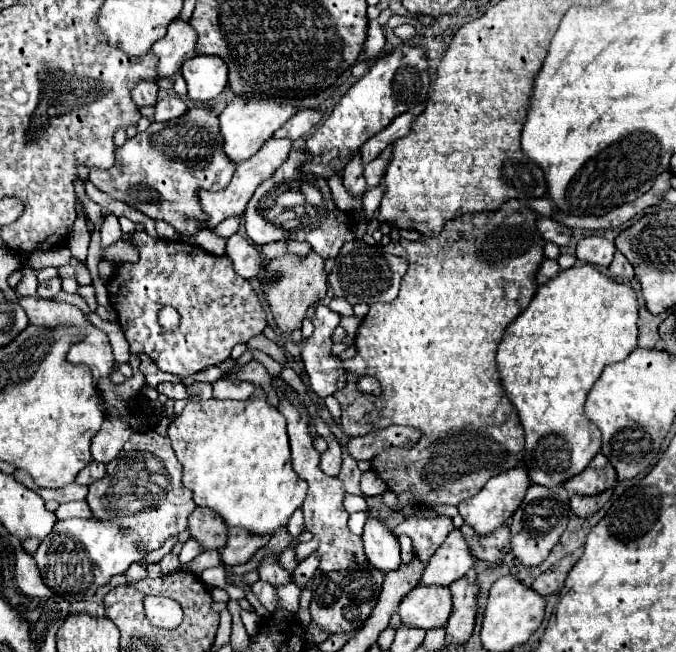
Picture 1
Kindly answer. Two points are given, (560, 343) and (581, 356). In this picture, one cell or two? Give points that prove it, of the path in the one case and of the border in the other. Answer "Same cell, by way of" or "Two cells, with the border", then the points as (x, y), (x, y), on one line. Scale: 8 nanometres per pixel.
Same cell, by way of (570, 350)

